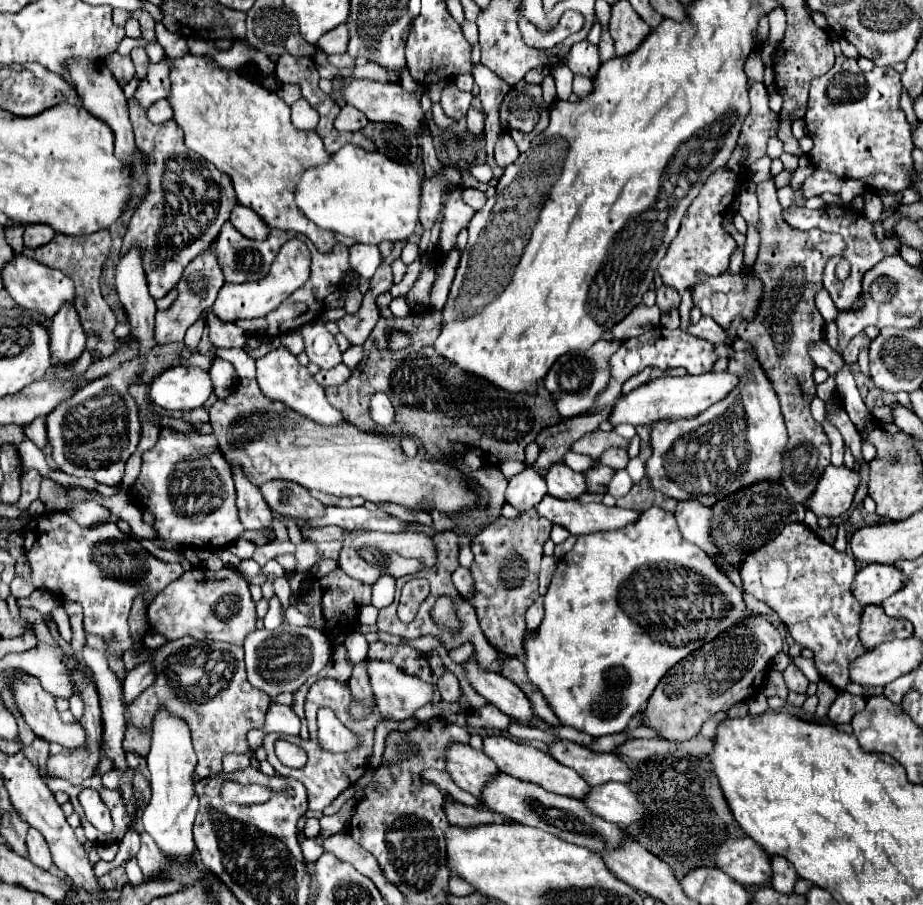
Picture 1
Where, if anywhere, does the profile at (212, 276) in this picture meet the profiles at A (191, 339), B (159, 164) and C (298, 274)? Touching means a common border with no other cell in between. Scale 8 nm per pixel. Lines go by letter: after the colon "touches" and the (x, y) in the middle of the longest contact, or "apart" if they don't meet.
A: touches (194, 322)
B: touches (189, 263)
C: touches (217, 294)

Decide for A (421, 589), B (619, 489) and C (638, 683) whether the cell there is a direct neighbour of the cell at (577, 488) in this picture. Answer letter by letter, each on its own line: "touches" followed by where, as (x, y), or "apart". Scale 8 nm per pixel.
A: apart
B: apart
C: apart

